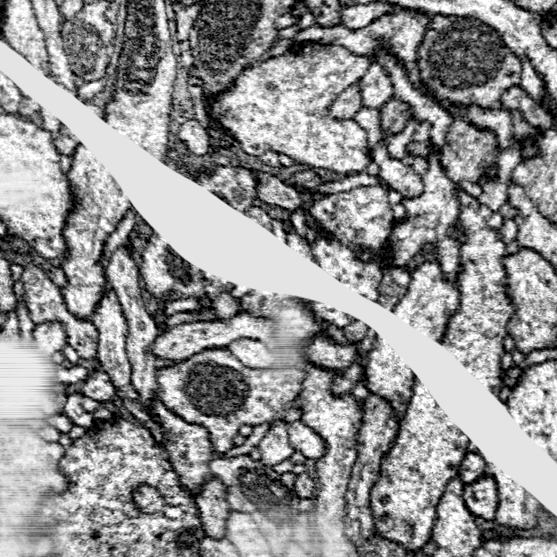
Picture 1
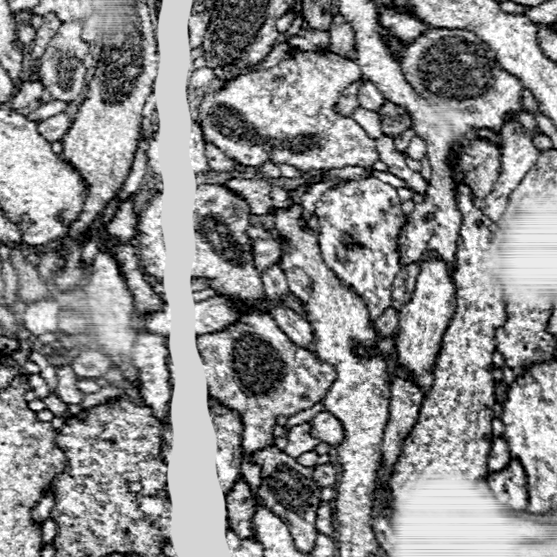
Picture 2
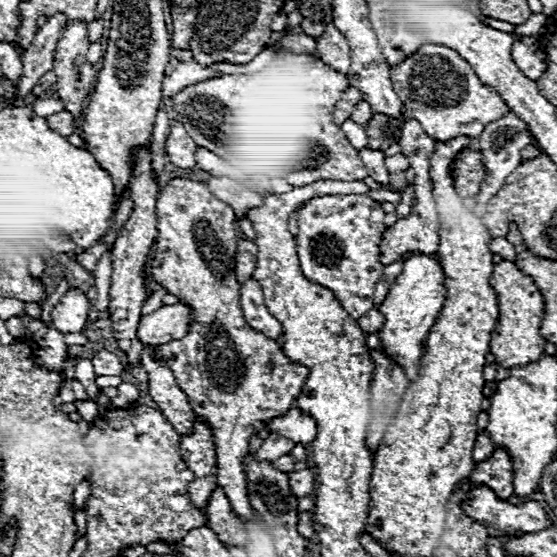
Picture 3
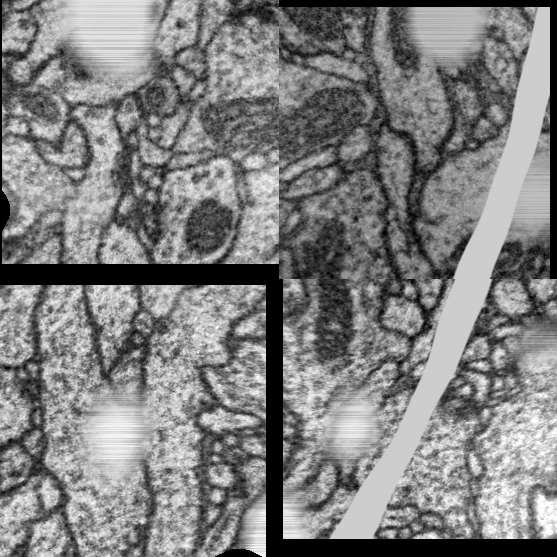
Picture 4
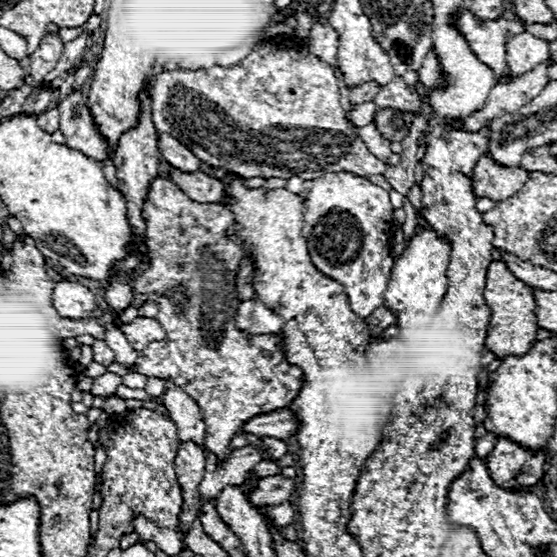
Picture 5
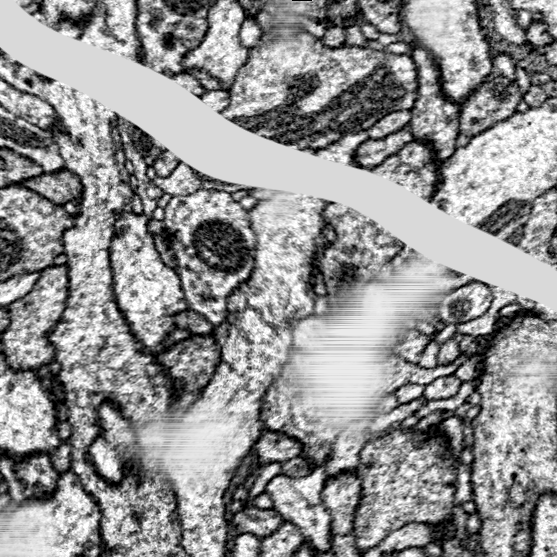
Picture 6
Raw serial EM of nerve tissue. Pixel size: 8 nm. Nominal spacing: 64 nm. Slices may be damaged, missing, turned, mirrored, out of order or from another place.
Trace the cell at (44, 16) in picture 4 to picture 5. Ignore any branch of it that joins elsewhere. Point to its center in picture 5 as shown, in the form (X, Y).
(489, 40)

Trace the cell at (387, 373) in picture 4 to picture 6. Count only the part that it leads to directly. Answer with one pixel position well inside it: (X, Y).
(351, 440)

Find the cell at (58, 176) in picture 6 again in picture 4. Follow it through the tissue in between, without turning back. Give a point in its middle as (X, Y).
(72, 152)

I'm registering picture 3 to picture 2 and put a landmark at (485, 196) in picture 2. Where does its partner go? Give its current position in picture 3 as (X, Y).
(468, 198)

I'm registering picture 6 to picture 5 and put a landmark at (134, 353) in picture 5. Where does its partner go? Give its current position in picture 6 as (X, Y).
(414, 364)

